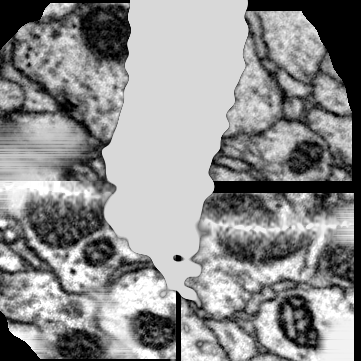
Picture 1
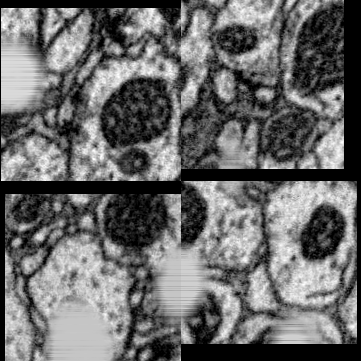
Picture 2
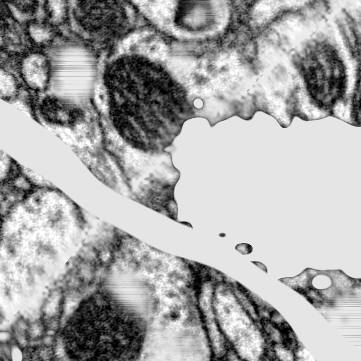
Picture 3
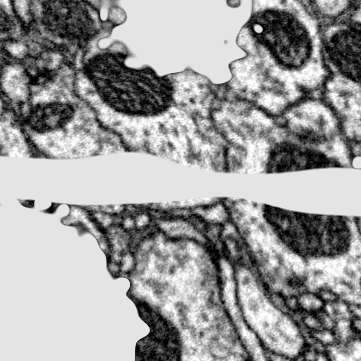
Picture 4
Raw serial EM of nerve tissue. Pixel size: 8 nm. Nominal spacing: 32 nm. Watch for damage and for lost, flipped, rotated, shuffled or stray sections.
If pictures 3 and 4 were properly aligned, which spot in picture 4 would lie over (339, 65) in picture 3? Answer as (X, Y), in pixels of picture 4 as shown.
(299, 28)

